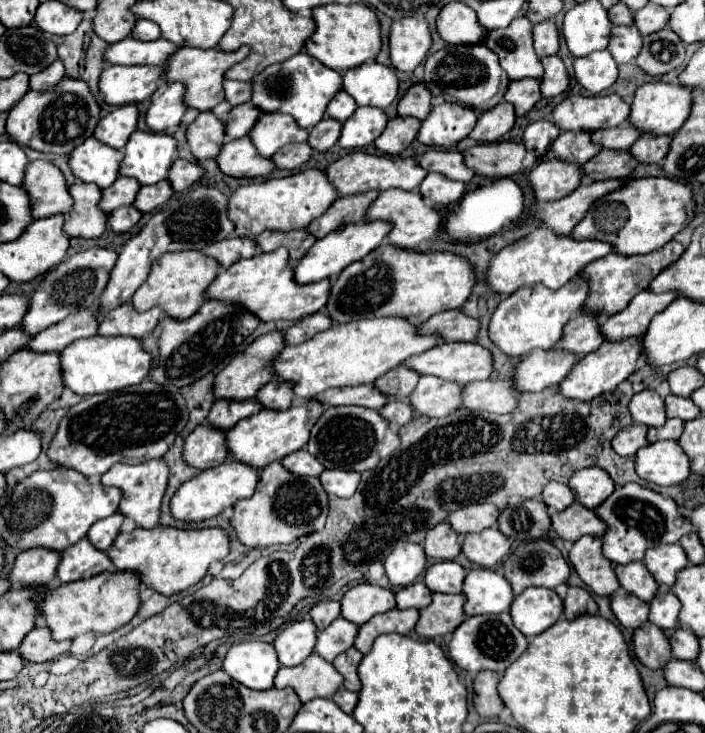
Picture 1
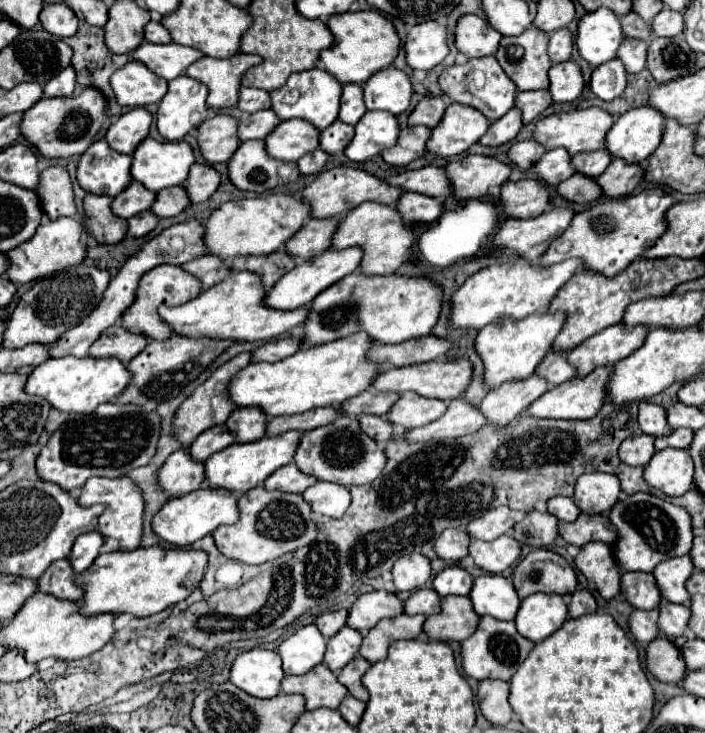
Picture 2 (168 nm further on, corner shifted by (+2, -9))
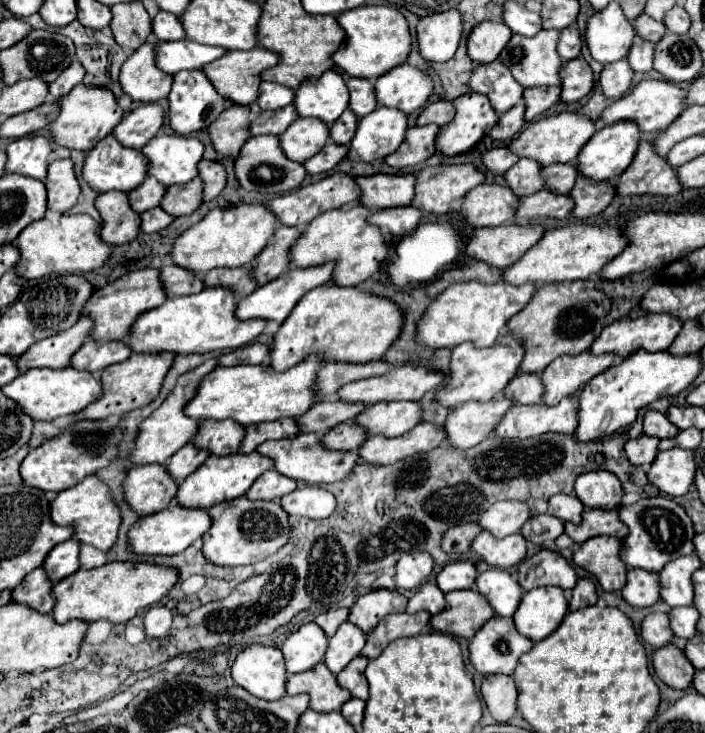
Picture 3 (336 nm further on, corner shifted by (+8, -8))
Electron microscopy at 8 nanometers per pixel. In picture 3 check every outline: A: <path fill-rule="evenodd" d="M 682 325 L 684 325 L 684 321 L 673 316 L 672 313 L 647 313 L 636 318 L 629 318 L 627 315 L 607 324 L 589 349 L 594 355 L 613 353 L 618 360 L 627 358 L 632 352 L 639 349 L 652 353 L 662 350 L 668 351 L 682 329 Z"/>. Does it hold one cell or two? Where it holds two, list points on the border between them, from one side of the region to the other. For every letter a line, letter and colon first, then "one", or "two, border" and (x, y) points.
A: one

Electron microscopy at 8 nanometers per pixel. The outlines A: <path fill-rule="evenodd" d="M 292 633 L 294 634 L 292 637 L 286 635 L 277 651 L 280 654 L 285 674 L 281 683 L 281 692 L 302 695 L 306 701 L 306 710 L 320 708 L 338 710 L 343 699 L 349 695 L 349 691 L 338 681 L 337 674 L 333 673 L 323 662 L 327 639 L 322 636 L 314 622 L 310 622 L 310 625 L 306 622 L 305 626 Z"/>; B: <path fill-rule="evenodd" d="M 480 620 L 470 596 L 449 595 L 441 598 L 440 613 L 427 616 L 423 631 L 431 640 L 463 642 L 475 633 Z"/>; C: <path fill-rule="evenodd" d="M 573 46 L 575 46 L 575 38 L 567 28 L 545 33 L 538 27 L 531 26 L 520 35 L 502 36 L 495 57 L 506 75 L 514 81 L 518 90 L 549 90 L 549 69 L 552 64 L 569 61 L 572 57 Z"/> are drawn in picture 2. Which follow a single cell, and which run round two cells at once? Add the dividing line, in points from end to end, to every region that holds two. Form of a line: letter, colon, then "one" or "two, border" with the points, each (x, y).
A: two, border (323, 662), (316, 664), (308, 672), (300, 675), (290, 674), (285, 676)
B: one
C: two, border (549, 33), (546, 52), (552, 63)

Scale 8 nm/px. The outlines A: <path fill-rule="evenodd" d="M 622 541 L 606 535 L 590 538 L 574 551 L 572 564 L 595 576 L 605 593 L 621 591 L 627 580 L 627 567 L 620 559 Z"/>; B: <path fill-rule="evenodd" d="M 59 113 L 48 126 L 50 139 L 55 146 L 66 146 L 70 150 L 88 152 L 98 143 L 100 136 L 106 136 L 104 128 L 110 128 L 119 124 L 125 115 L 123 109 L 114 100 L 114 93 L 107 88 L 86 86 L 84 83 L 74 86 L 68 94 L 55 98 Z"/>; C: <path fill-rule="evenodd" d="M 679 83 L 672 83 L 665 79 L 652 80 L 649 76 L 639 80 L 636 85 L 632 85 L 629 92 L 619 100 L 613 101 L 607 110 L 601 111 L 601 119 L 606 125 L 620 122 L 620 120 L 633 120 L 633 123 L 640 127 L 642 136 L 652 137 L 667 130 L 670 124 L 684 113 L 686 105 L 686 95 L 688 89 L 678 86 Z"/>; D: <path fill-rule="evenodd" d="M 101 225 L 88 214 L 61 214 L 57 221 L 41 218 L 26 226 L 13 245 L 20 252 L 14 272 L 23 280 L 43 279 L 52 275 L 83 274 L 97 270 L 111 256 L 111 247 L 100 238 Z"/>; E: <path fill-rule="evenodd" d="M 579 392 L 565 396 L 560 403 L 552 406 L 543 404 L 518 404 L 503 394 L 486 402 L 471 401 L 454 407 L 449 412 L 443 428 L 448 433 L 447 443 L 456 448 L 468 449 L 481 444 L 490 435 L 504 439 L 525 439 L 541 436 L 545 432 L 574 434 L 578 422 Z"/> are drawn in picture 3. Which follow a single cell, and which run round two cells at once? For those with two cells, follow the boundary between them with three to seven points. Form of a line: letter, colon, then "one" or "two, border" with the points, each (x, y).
A: one
B: one
C: one
D: one
E: two, border (513, 403), (500, 418), (492, 431), (494, 433)

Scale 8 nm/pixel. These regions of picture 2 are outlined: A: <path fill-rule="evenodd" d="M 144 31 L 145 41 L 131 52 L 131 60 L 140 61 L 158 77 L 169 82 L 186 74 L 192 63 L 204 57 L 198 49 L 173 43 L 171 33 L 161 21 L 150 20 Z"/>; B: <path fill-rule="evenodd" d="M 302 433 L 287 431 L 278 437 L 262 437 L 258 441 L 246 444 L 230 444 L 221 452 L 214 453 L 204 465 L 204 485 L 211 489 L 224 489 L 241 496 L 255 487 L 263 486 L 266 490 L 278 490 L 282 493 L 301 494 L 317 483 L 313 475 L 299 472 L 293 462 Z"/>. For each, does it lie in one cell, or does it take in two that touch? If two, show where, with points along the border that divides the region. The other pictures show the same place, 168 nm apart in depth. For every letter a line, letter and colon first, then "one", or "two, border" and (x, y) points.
A: two, border (145, 40), (155, 43), (172, 42)
B: two, border (293, 462), (274, 470), (263, 481), (263, 485)

